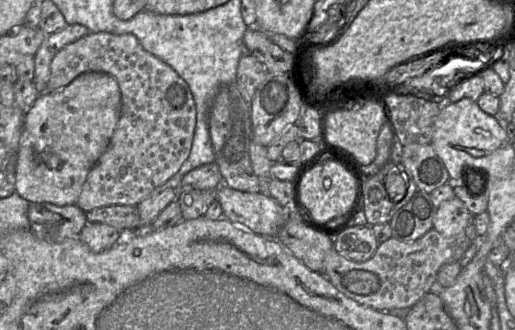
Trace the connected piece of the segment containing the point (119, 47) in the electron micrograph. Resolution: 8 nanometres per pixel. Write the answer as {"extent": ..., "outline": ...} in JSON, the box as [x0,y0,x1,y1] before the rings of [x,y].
{"extent":[46,32,196,213],"outline":[[[90,32],[60,49],[50,64],[50,78],[46,92],[51,93],[70,84],[86,72],[103,72],[112,76],[120,89],[121,114],[106,151],[90,170],[76,206],[85,213],[110,205],[137,206],[155,188],[173,177],[188,158],[196,127],[196,106],[187,83],[159,58],[145,51],[132,34]]]}

